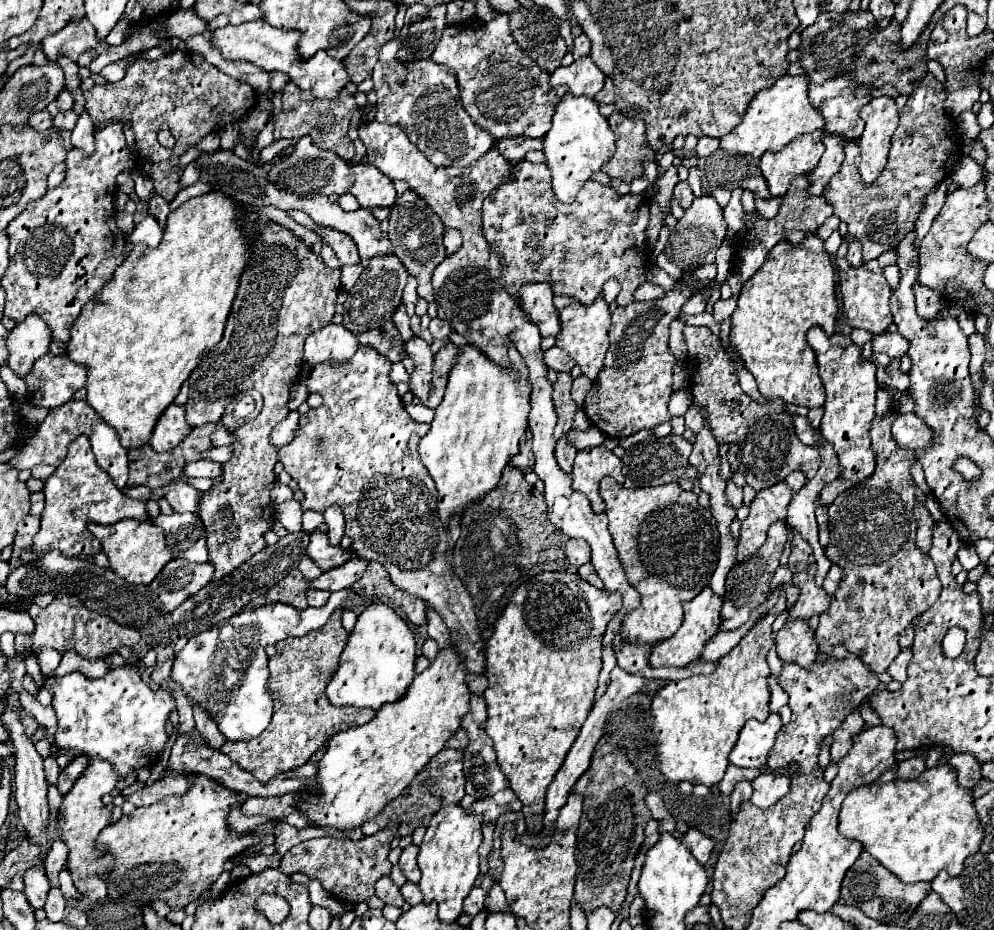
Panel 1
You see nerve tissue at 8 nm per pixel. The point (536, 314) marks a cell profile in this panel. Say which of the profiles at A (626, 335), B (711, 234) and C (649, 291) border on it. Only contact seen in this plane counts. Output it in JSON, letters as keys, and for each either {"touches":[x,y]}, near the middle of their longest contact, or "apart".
{"A":"apart","B":"apart","C":"apart"}

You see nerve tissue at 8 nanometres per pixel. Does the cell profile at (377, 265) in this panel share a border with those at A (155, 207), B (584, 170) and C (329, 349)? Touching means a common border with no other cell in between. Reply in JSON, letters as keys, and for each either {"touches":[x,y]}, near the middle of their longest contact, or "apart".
{"A":"apart","B":"apart","C":{"touches":[349,330]}}

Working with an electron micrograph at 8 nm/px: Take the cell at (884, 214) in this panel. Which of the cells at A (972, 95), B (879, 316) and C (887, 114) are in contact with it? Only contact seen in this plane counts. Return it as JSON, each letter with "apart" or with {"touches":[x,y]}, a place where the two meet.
{"A":{"touches":[947,110]},"B":{"touches":[869,260]},"C":{"touches":[887,156]}}

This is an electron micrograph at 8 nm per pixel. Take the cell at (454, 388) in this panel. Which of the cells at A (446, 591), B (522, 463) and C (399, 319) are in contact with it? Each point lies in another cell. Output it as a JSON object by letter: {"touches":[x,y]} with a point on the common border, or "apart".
{"A":{"touches":[432,479]},"B":{"touches":[514,455]},"C":"apart"}

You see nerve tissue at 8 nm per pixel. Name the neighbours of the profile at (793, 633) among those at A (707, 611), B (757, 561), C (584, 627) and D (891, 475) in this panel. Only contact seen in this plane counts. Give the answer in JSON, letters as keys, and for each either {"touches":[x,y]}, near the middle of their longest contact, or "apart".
{"A":"apart","B":"apart","C":"apart","D":{"touches":[816,643]}}

